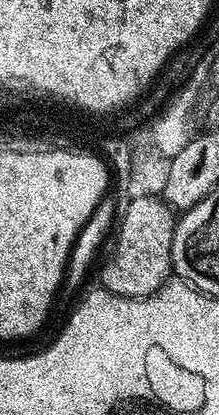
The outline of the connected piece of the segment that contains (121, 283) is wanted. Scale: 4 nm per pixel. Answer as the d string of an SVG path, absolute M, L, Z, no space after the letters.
M154 195L134 197L125 207L114 231L116 244L100 267L99 286L115 295L140 299L163 287L173 274L172 242L177 216L163 198Z

